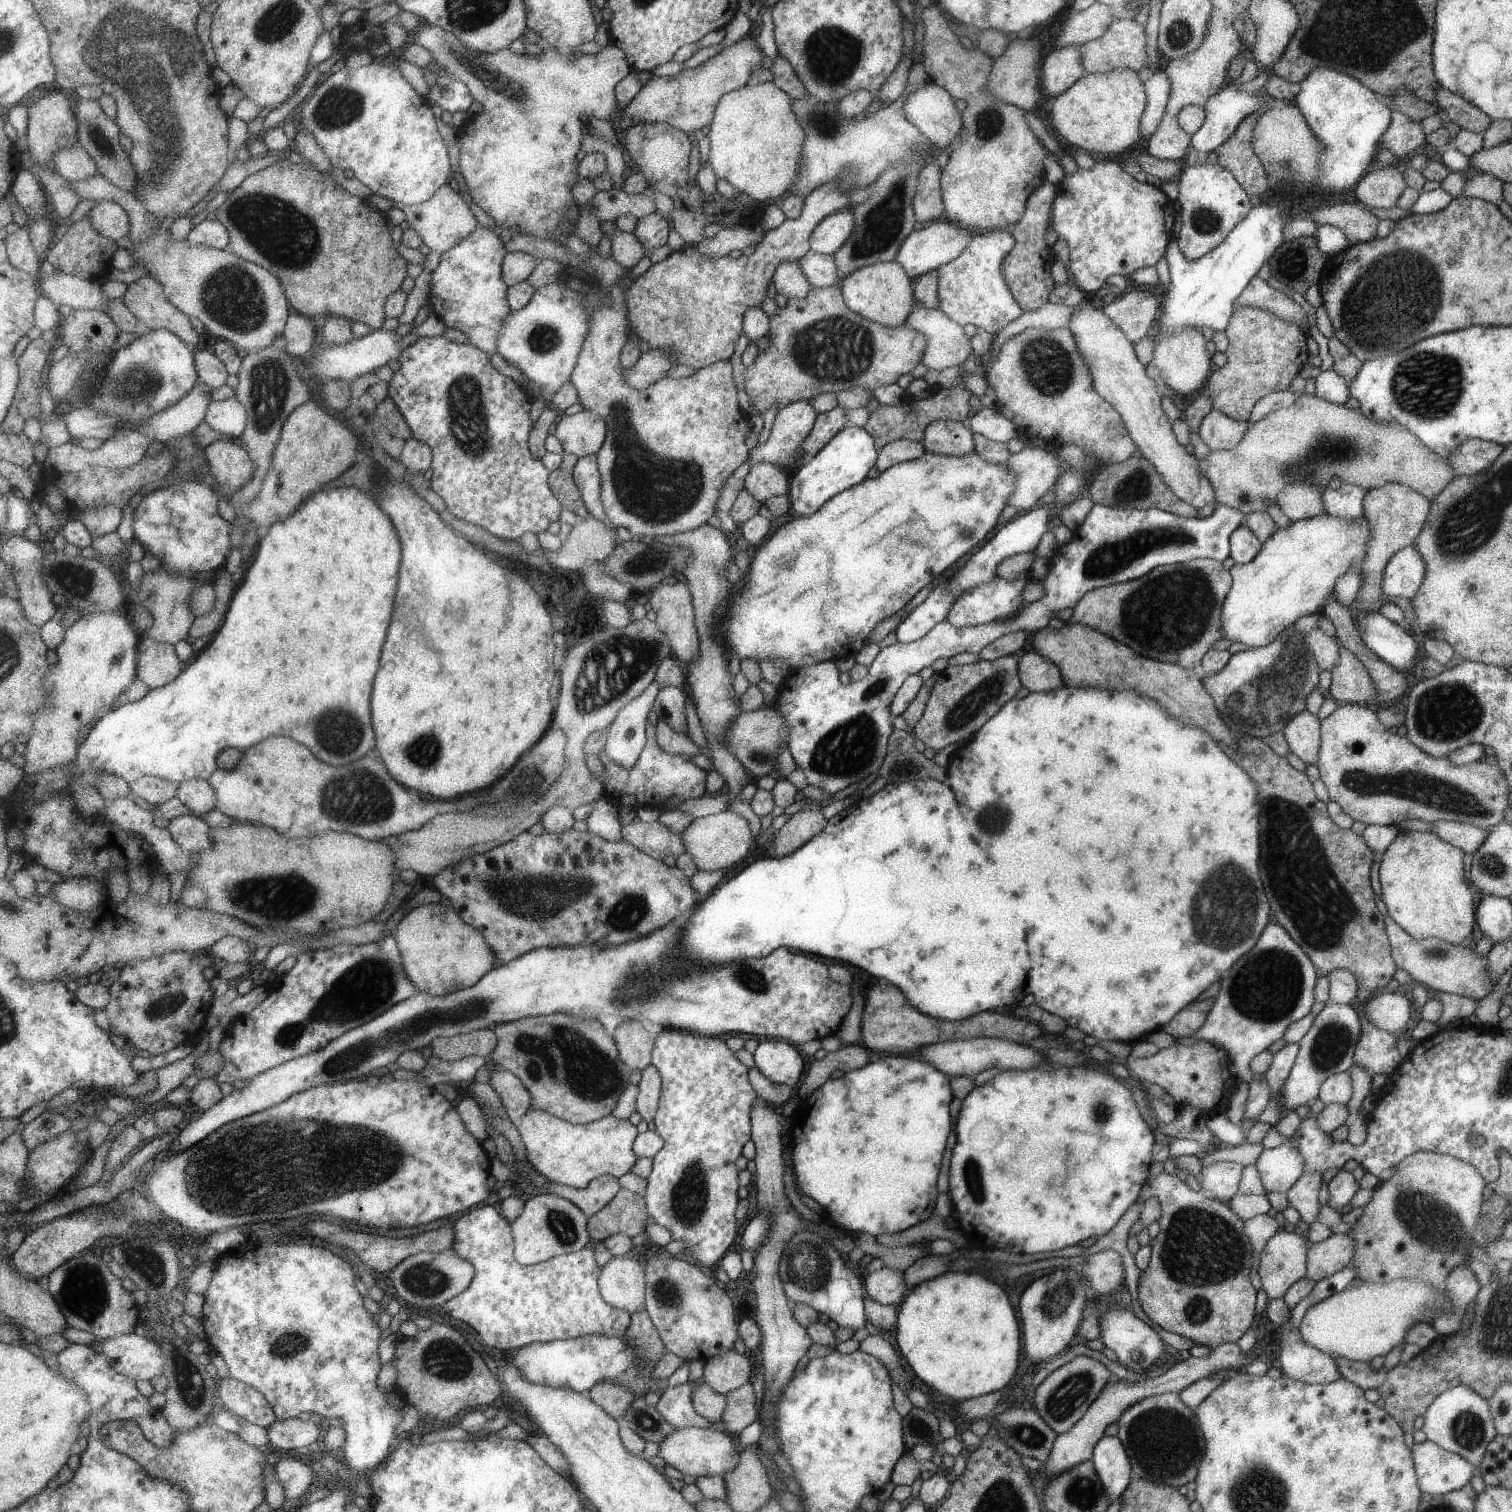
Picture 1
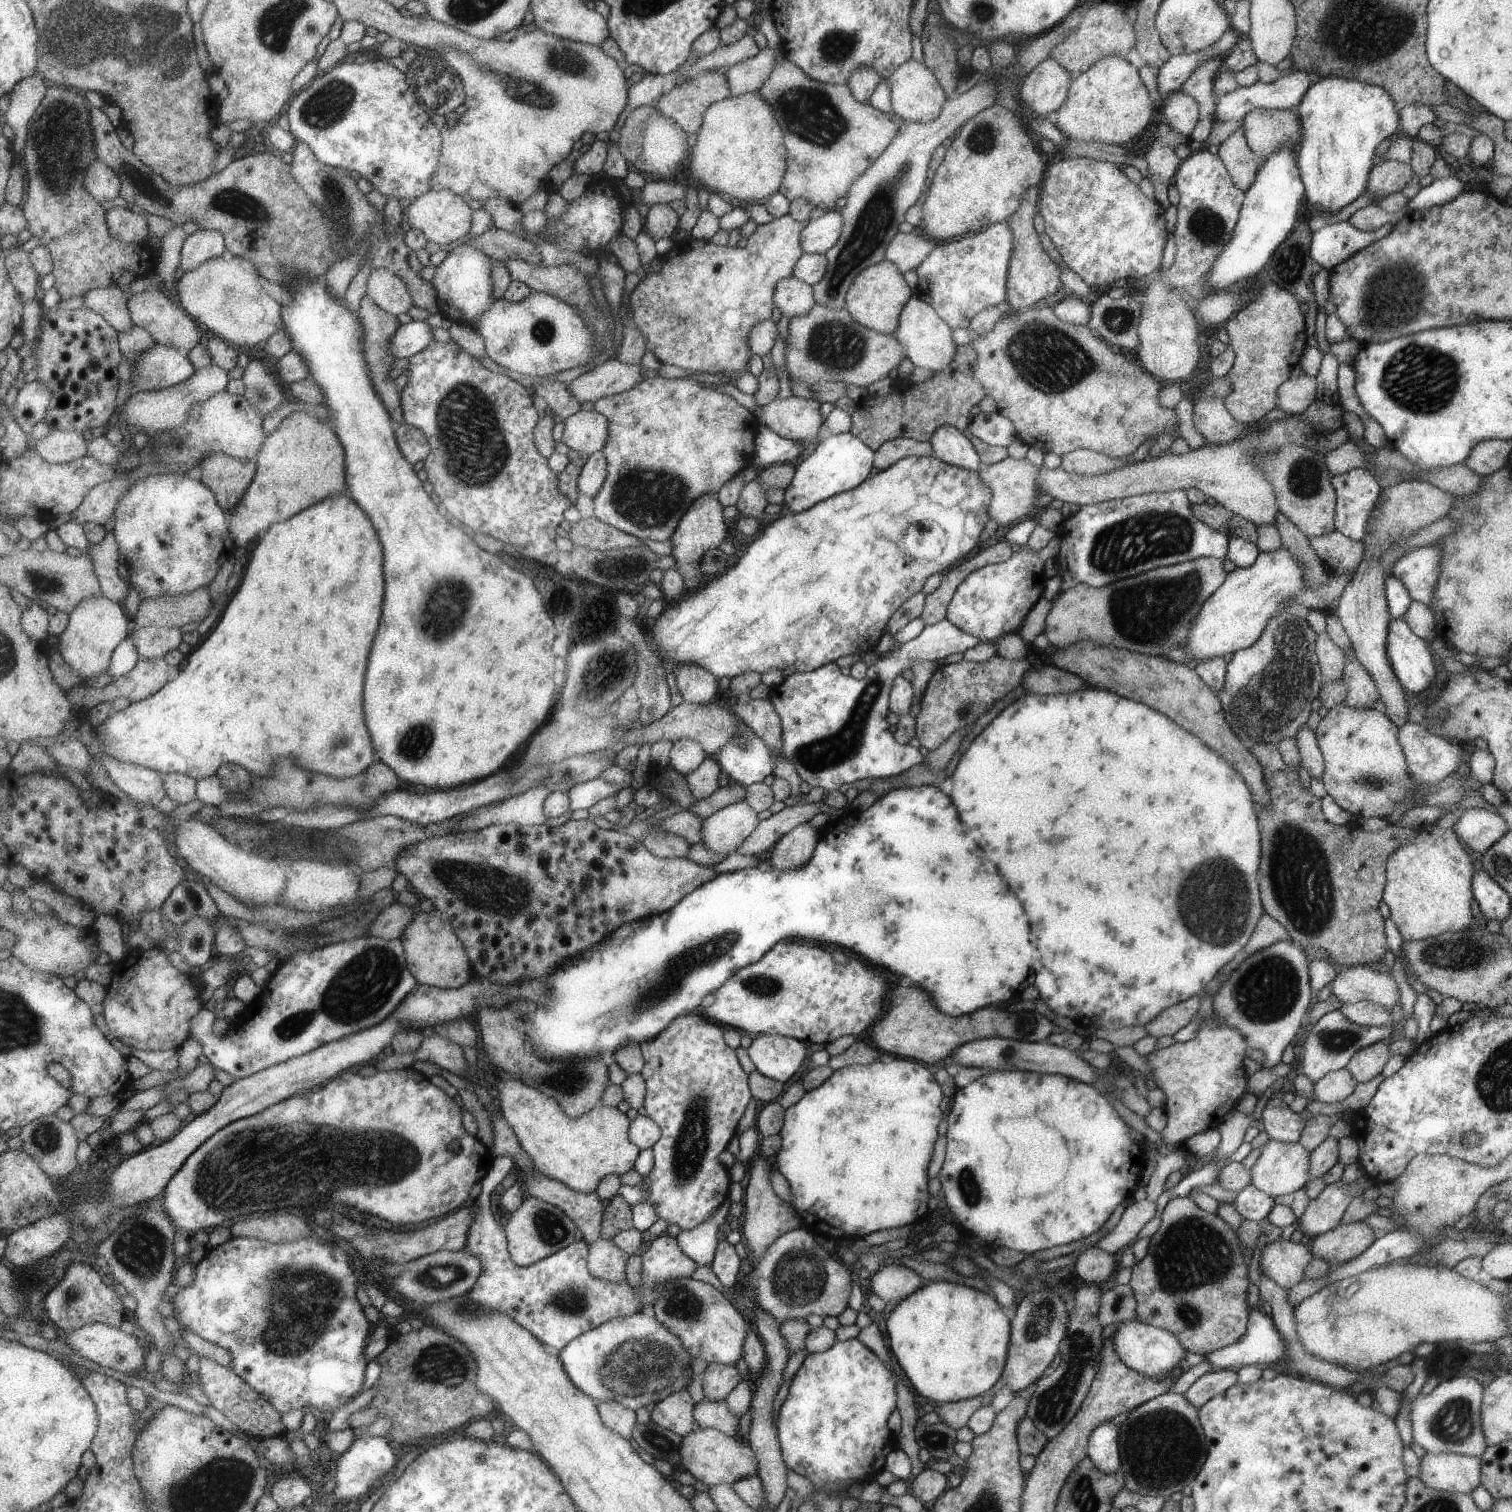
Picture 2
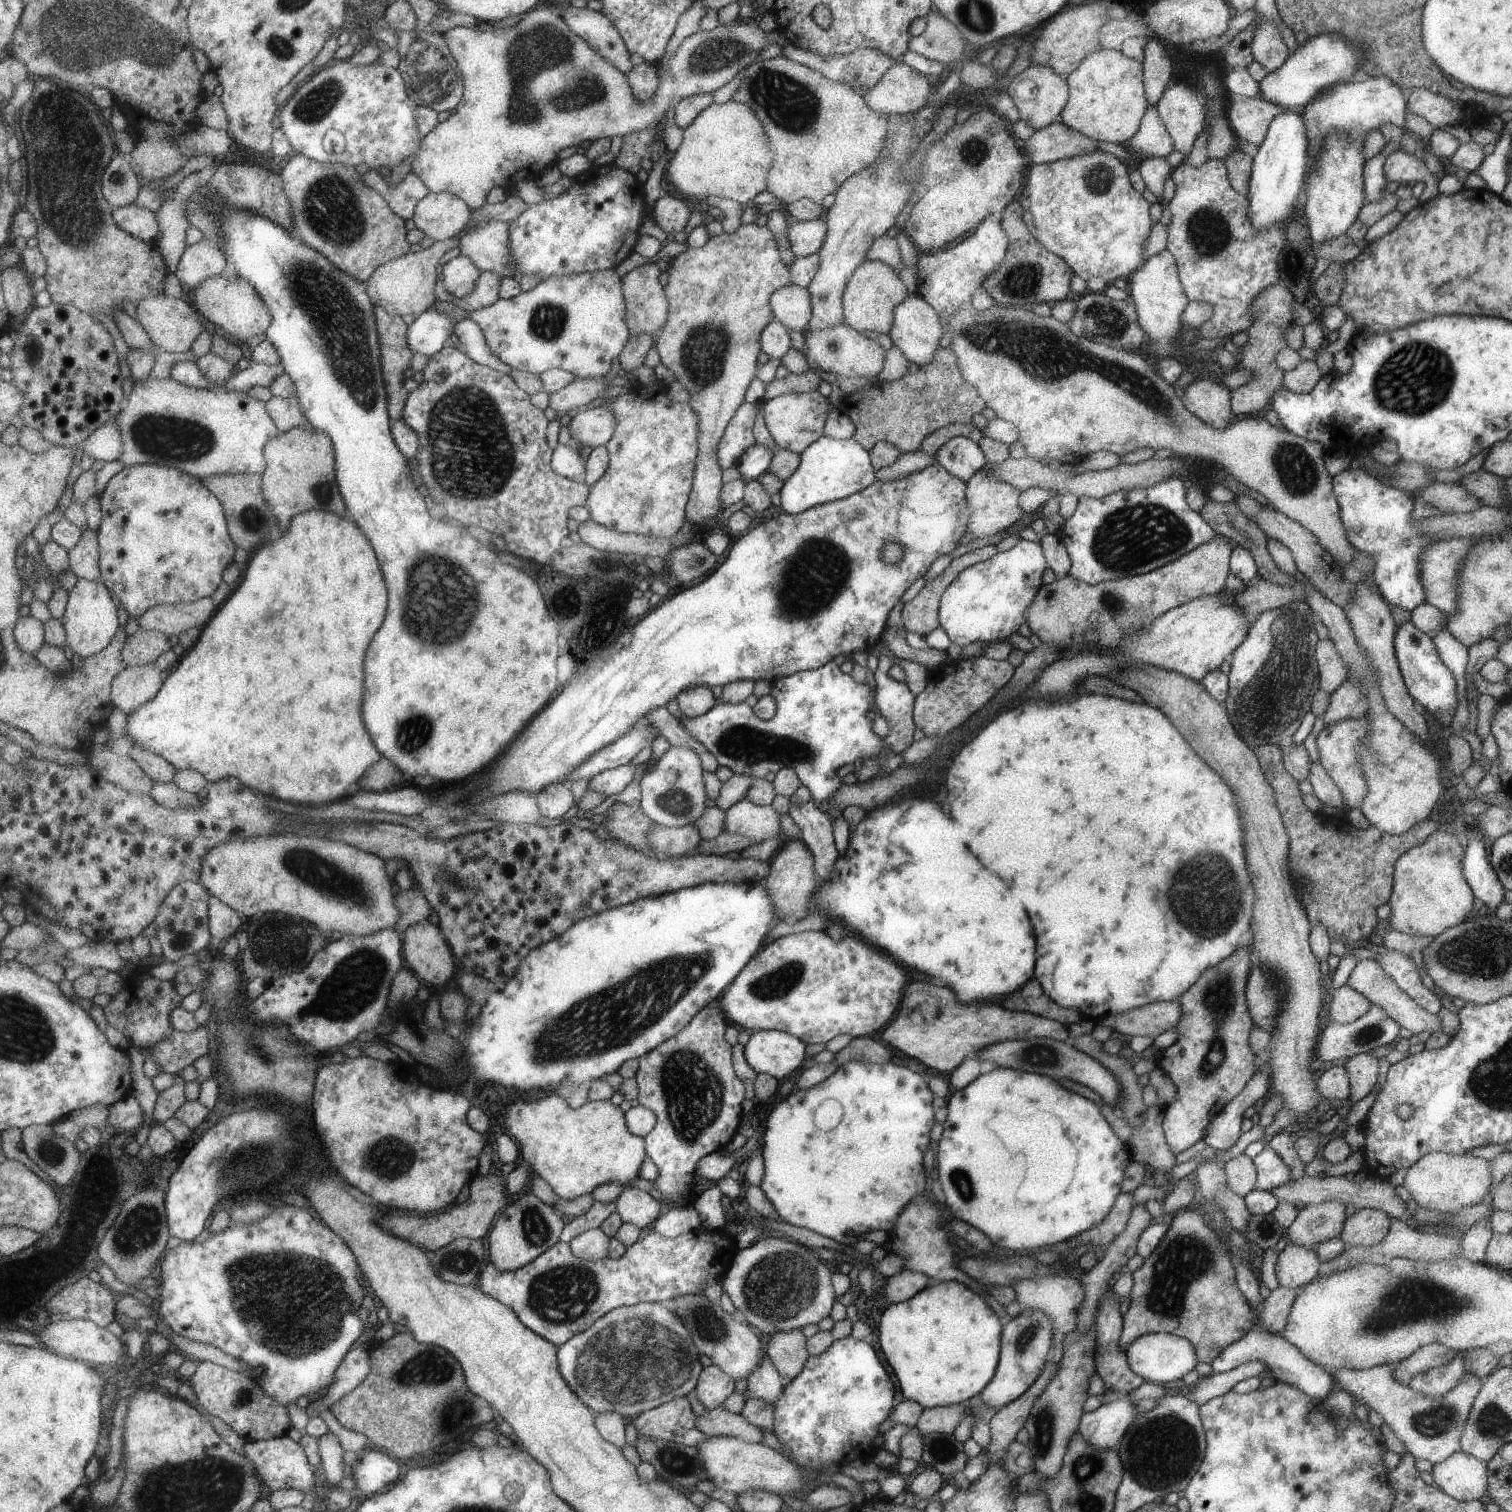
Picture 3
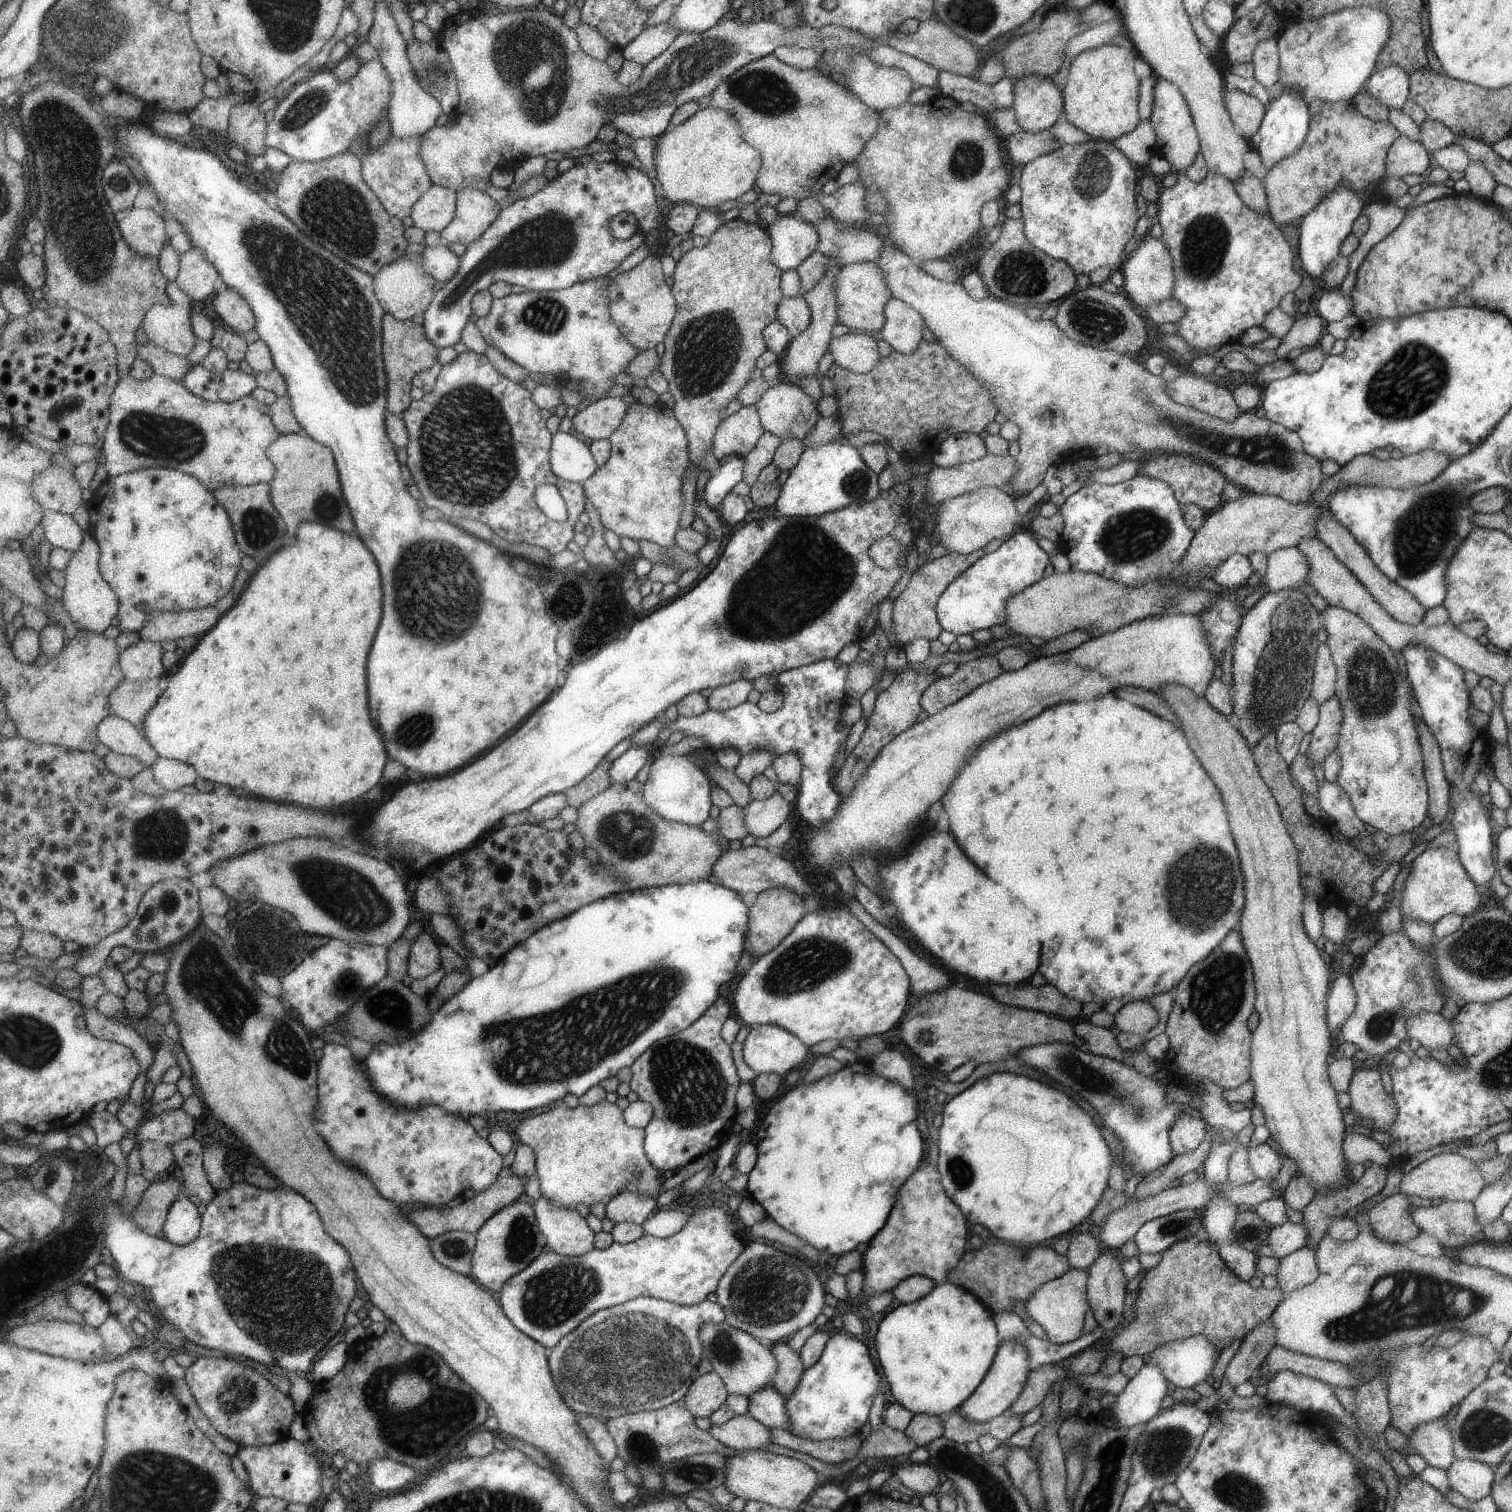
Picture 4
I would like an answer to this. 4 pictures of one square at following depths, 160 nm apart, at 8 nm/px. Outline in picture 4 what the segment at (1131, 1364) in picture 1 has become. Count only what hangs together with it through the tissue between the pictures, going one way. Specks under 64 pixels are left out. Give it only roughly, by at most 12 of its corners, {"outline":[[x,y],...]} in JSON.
{"outline":[[1196,1335],[1157,1346],[1144,1362],[1159,1364],[1173,1387],[1210,1377],[1219,1354]]}

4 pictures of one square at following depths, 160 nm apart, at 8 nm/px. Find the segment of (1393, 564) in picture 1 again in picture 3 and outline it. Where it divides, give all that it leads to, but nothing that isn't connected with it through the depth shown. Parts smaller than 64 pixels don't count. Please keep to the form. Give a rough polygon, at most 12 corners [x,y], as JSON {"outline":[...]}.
{"outline":[[1477,537],[1429,543],[1420,559],[1424,602],[1455,611],[1456,576]]}

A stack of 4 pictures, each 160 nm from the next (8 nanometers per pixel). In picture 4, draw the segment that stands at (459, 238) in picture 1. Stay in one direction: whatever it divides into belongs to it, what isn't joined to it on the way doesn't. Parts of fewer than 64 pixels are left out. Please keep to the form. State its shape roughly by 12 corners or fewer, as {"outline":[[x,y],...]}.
{"outline":[[433,184],[411,219],[426,232],[443,232],[457,213],[457,191]]}

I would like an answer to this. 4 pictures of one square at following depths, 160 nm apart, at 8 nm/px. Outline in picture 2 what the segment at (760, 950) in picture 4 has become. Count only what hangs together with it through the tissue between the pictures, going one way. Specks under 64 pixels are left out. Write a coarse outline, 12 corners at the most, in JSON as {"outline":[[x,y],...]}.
{"outline":[[809,824],[794,826],[771,848],[776,871],[808,862],[817,842]]}

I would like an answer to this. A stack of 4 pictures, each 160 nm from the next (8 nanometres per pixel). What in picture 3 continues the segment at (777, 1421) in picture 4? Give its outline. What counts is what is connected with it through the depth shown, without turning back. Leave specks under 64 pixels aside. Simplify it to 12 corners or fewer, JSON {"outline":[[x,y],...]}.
{"outline":[[765,1352],[746,1378],[746,1398],[773,1404],[785,1383]]}

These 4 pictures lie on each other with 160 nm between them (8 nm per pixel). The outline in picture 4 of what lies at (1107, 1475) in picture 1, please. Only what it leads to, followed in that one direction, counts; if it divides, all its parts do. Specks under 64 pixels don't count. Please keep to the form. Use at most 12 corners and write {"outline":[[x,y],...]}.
{"outline":[[1143,1362],[1105,1401],[1117,1427],[1159,1413],[1167,1384],[1159,1364]]}

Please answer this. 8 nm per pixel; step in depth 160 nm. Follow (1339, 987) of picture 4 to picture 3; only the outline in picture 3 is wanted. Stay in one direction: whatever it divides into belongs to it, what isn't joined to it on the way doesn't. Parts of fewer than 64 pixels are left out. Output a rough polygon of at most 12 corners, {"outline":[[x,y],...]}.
{"outline":[[1342,985],[1328,1002],[1329,1022],[1352,1023],[1370,1001]]}

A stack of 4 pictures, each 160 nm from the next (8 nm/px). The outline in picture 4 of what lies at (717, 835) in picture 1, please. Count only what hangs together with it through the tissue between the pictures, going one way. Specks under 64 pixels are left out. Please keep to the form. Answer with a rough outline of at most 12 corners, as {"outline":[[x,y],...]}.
{"outline":[[777,792],[741,808],[751,836],[765,838],[789,816]]}

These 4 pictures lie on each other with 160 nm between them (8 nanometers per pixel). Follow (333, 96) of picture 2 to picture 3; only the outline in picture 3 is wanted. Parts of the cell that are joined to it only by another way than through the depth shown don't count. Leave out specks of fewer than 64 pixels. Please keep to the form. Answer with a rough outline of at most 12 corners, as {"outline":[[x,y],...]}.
{"outline":[[345,59],[281,107],[294,154],[381,170],[422,150],[395,67]]}

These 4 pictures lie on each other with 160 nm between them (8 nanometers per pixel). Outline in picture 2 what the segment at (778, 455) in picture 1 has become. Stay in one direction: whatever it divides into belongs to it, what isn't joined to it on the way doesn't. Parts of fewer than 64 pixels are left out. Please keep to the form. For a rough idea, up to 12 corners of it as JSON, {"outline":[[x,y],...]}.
{"outline":[[775,398],[753,414],[797,441],[803,456],[823,435],[817,400]]}

